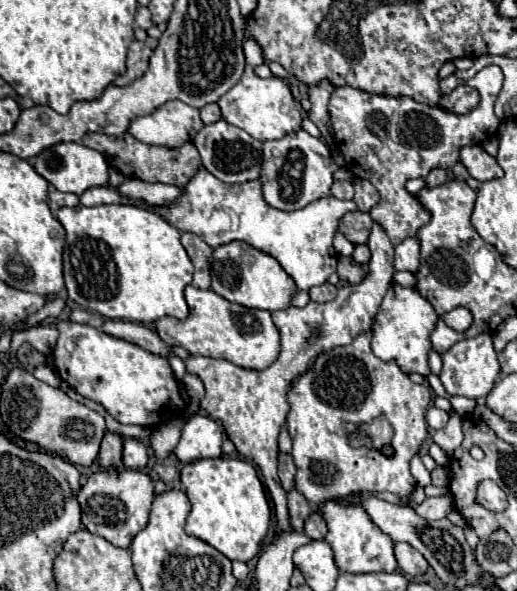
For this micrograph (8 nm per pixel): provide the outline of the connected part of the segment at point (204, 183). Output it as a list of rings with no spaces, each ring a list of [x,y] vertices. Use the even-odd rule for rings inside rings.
[[[202,168],[192,178],[192,182],[188,182],[182,198],[178,198],[170,206],[156,208],[154,212],[164,216],[170,224],[176,224],[178,230],[198,234],[212,248],[234,240],[242,240],[254,246],[256,250],[262,250],[274,256],[280,262],[280,266],[294,278],[298,290],[308,292],[312,286],[324,284],[328,276],[336,270],[338,254],[332,246],[332,238],[338,232],[338,222],[342,220],[342,216],[354,210],[356,210],[356,204],[352,200],[338,200],[334,196],[328,196],[308,204],[304,210],[282,212],[264,202],[258,180],[244,182],[244,184],[226,184]],[[226,208],[232,210],[240,220],[240,226],[236,228],[236,232],[222,228],[220,216],[214,216],[214,212],[226,210]]]

